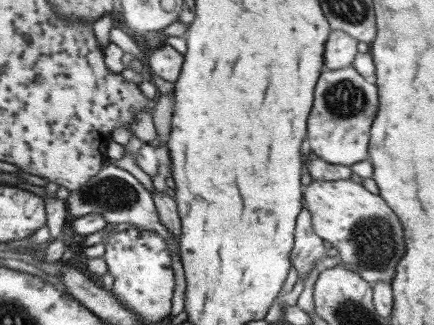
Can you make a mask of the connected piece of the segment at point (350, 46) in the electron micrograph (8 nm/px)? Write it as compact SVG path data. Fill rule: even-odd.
M331 30L325 41L324 67L328 70L342 69L353 65L358 41L340 30Z

